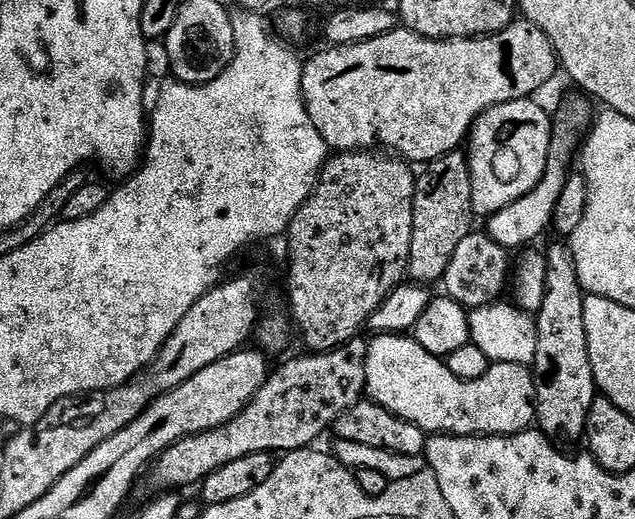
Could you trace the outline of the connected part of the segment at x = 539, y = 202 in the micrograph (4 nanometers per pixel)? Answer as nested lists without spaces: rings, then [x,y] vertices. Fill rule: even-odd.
[[[574,95],[578,96],[568,97],[559,106],[558,113],[556,111],[553,113],[554,129],[548,146],[548,166],[544,178],[540,178],[540,182],[531,192],[524,194],[524,198],[516,198],[516,202],[512,202],[512,206],[504,206],[504,210],[492,213],[485,221],[485,232],[507,250],[525,249],[527,246],[533,245],[535,243],[533,240],[540,239],[546,231],[551,231],[556,202],[560,202],[560,194],[564,194],[564,186],[572,172],[570,163],[573,160],[575,163],[580,152],[580,145],[592,124],[591,101],[585,95]]]

